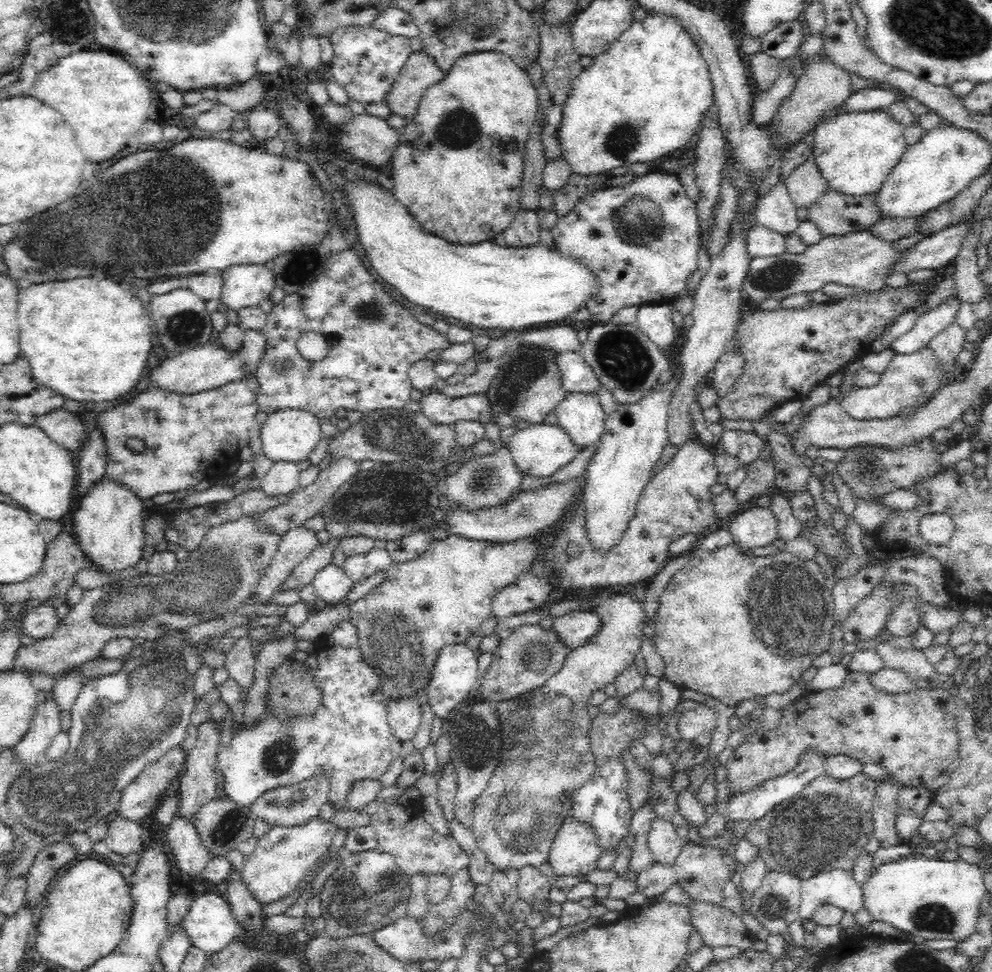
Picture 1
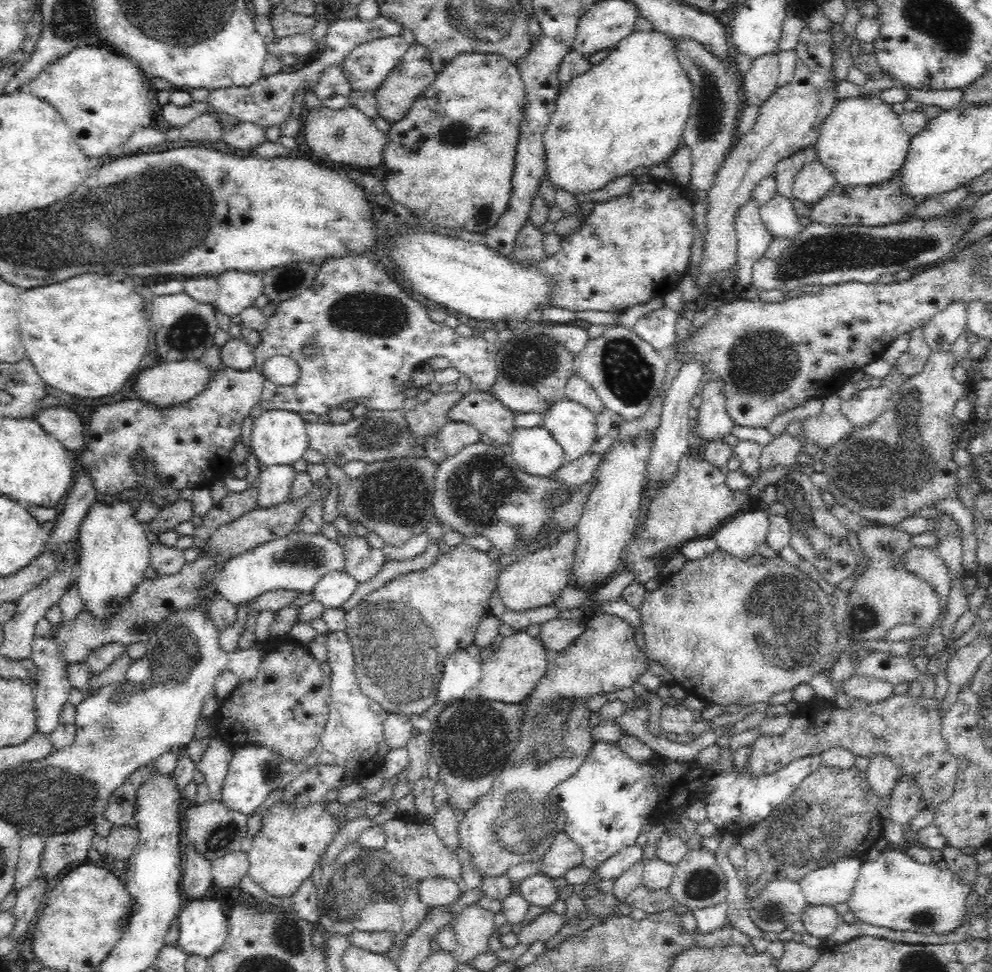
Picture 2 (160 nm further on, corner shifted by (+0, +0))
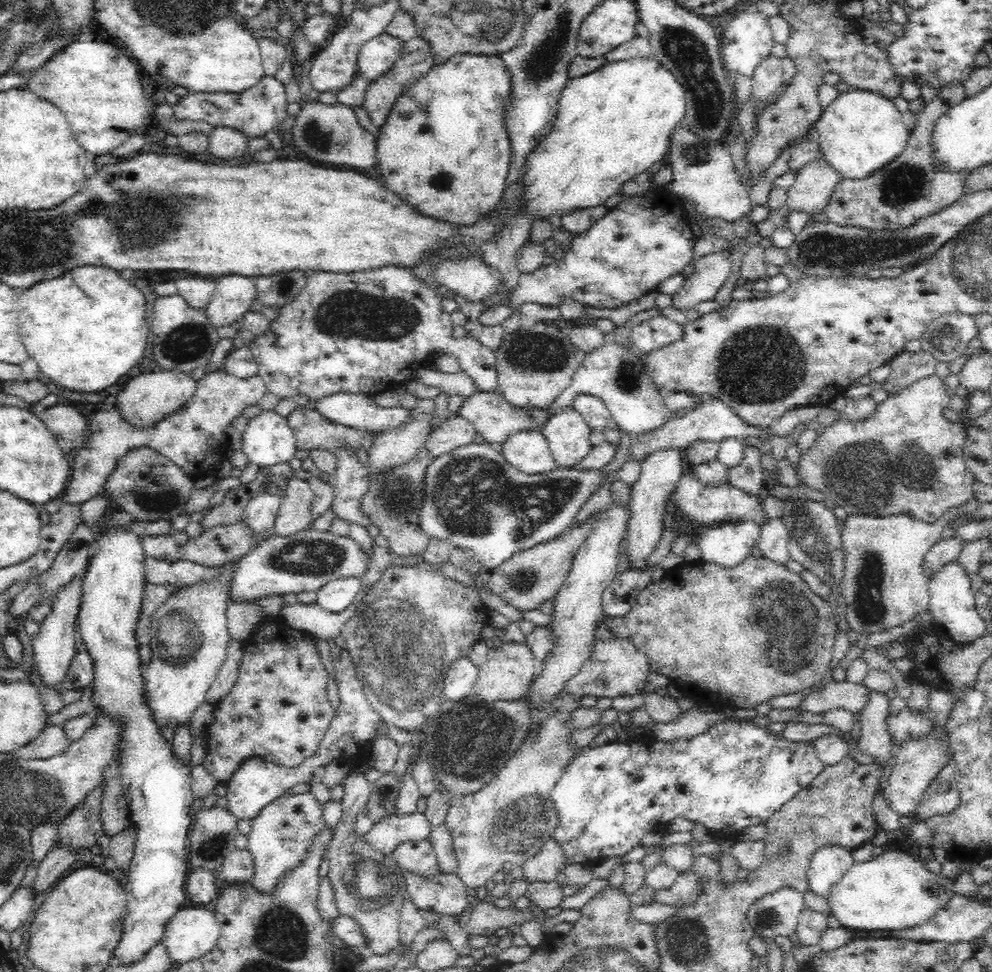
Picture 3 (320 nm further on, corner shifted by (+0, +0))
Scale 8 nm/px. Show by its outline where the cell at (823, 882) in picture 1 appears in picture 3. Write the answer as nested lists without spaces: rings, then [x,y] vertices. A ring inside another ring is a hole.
[[[838,846],[820,848],[815,851],[807,871],[807,889],[825,898],[832,897],[833,889],[855,864],[852,851]]]

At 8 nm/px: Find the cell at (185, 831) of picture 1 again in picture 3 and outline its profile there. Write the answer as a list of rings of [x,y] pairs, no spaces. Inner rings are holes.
[[[190,868],[187,874],[186,894],[193,905],[204,906],[219,896],[219,879],[208,868]]]

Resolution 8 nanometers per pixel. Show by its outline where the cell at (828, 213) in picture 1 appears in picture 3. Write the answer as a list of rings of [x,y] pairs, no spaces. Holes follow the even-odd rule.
[[[962,84],[950,85],[938,94],[918,113],[918,124],[910,131],[904,152],[883,166],[881,170],[865,180],[842,180],[828,197],[823,208],[826,218],[835,225],[860,227],[870,230],[894,230],[912,226],[920,218],[936,214],[945,206],[964,196],[964,184],[968,174],[941,173],[933,165],[929,152],[931,132],[939,116],[947,113],[952,106],[962,102],[967,96]]]

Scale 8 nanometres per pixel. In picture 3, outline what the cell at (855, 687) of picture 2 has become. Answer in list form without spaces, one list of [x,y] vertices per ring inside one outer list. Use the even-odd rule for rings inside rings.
[[[846,679],[831,681],[802,699],[799,709],[822,714],[827,710],[843,708],[858,714],[866,706],[871,691],[863,683],[854,684]]]

